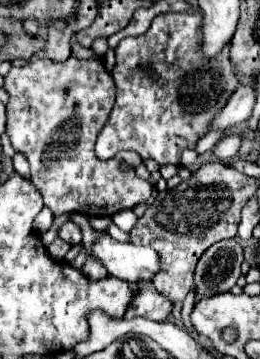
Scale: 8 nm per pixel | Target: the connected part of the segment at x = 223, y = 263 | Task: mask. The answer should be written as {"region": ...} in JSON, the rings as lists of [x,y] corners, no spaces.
{"region":[[[236,240],[216,242],[210,246],[196,266],[194,286],[196,286],[196,300],[210,294],[228,292],[238,276],[240,276],[240,264],[244,260],[242,246]]]}

